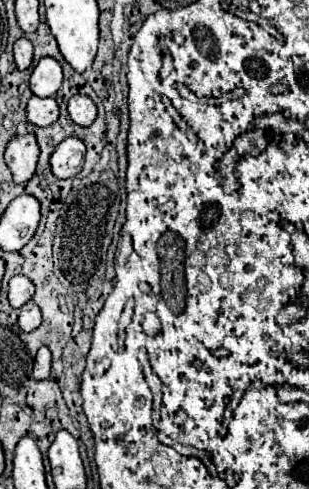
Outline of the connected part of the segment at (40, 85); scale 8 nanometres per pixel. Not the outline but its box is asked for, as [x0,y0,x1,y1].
[31,58,63,96]

